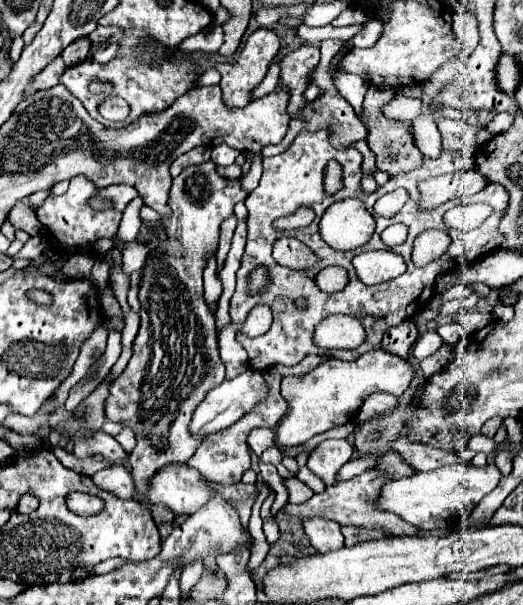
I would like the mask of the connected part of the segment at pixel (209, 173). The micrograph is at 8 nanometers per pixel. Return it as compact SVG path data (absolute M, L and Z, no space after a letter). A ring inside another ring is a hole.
M207 160L197 166L187 166L177 178L173 178L173 186L169 192L169 206L173 210L171 218L162 218L164 226L160 234L148 232L143 236L144 242L158 246L149 254L145 266L143 266L143 278L141 278L141 328L133 344L133 356L125 368L125 372L111 384L109 396L105 400L105 416L111 422L119 422L123 426L129 426L135 432L137 446L129 454L131 474L133 474L133 500L147 502L153 520L159 524L171 524L175 520L173 510L161 504L153 504L147 498L149 480L153 474L169 464L185 464L197 450L203 438L197 438L189 434L189 420L193 412L205 398L207 392L213 386L219 386L225 380L225 364L219 356L219 342L217 342L217 326L215 318L209 312L209 306L203 298L203 270L207 264L207 256L217 250L217 238L219 238L219 226L221 222L233 214L233 206L249 196L249 192L243 190L241 180L227 180L217 174L217 164L213 160Z

